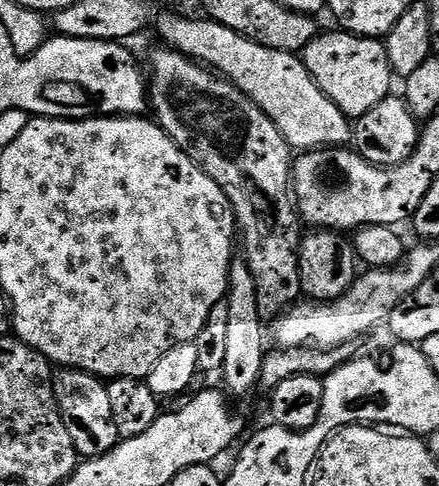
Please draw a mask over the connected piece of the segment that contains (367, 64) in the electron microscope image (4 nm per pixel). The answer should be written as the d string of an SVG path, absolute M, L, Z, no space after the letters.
M336 29L330 35L318 34L305 46L305 68L311 73L315 85L350 120L361 118L367 109L375 109L379 101L389 94L395 82L391 65L387 61L385 45L381 39L369 39L366 35L353 35L350 31Z

